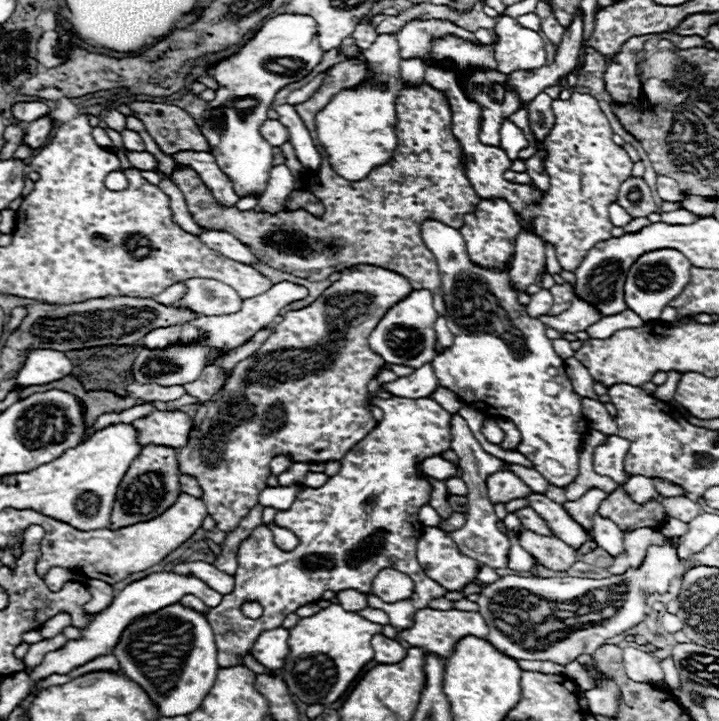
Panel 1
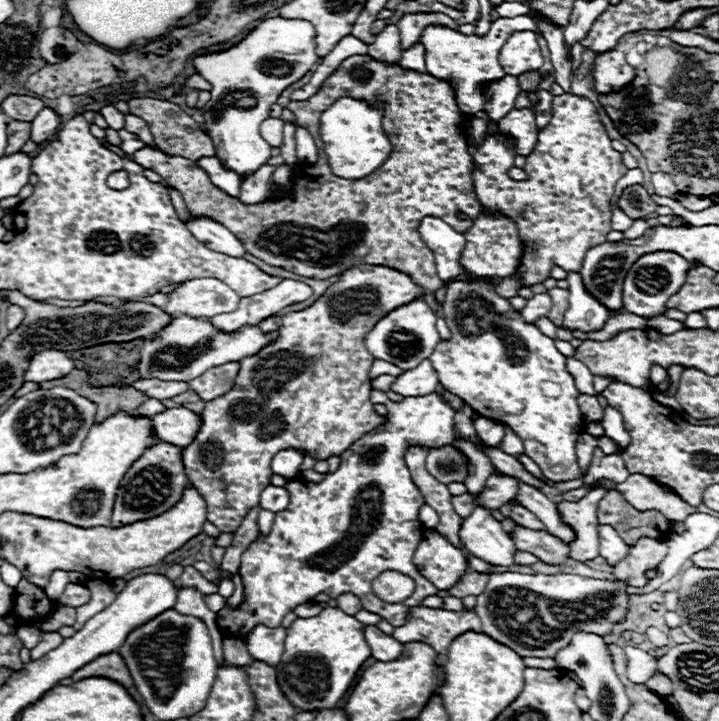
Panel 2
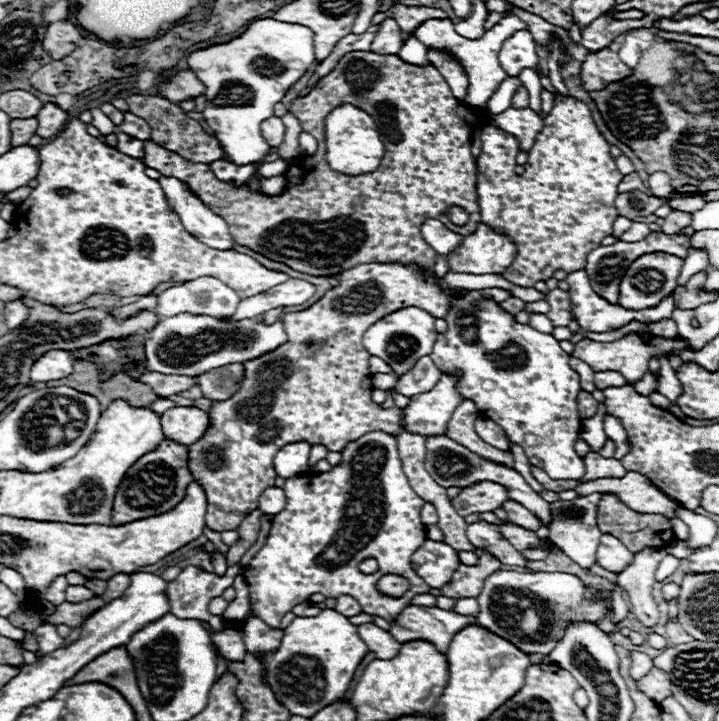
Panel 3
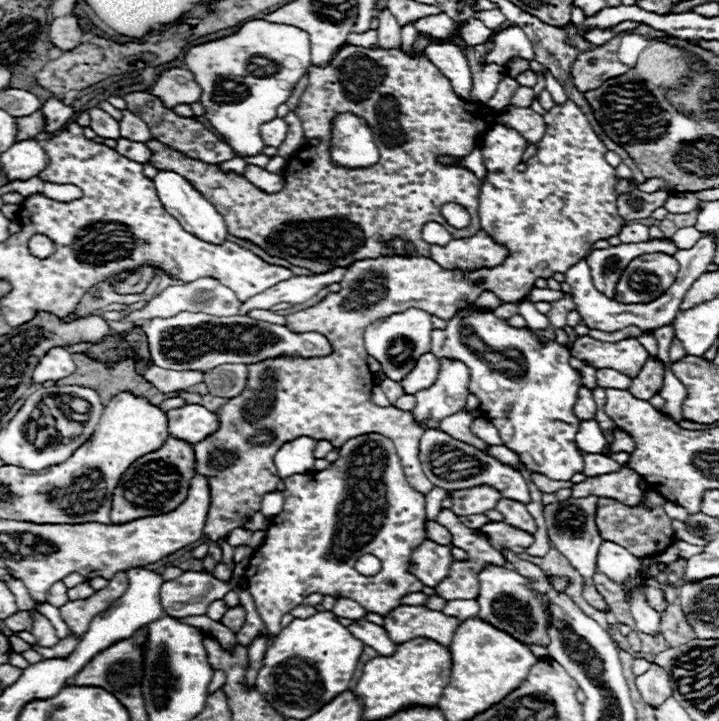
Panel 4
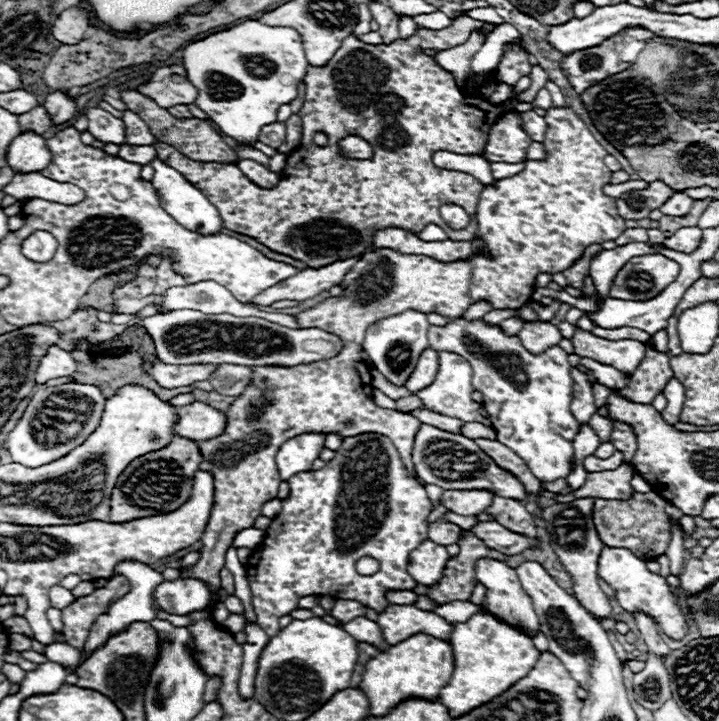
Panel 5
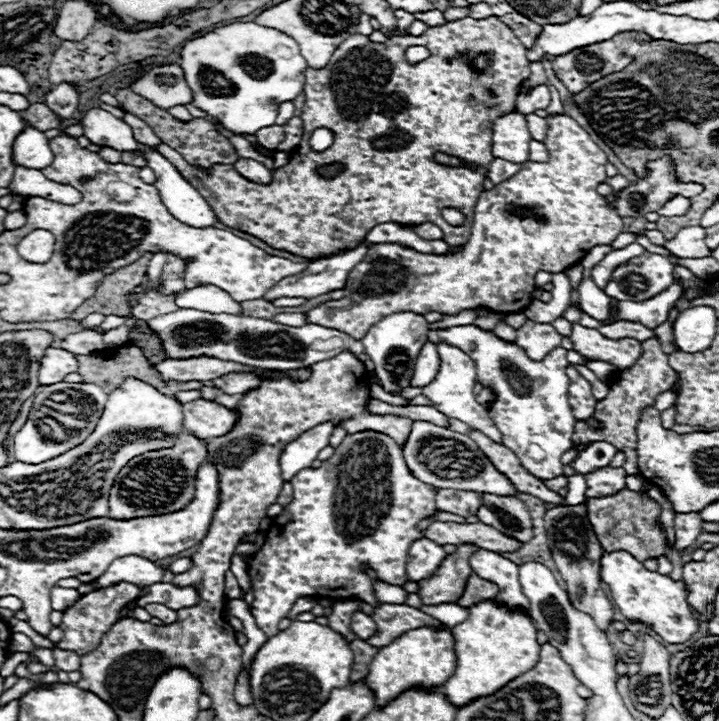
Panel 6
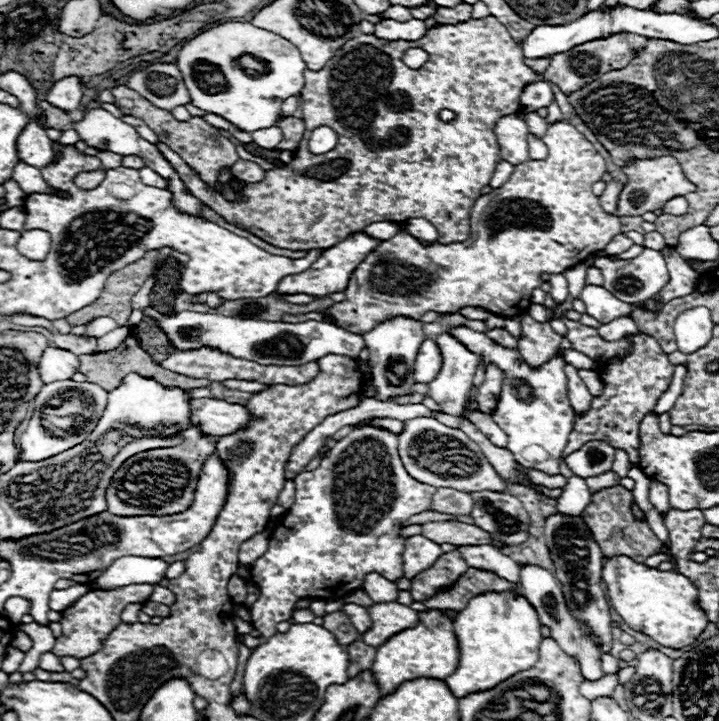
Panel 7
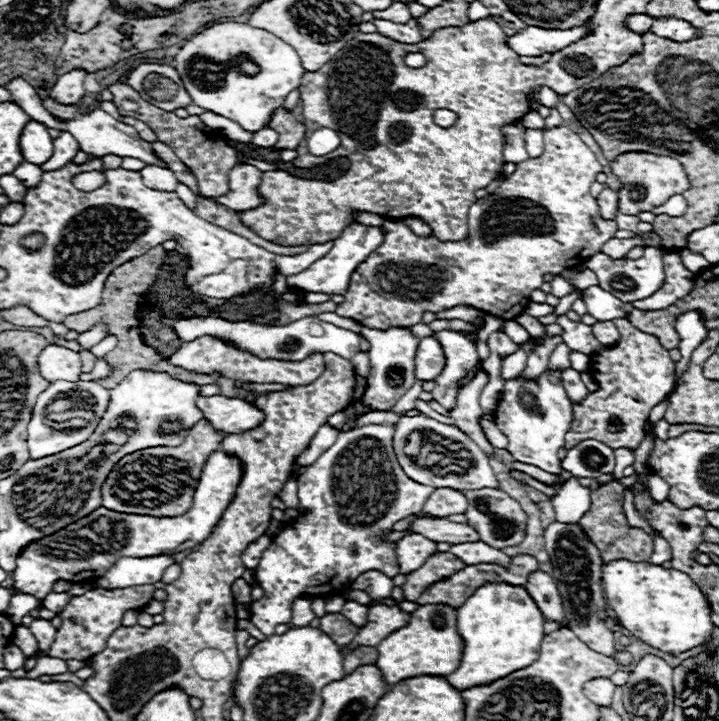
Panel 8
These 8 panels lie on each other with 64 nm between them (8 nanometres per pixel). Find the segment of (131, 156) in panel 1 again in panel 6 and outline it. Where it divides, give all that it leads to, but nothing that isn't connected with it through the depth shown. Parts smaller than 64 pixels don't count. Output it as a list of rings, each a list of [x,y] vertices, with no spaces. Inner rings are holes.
[[[496,16],[474,20],[464,18],[448,22],[444,26],[428,28],[422,36],[394,36],[386,42],[372,42],[368,36],[350,36],[336,48],[332,60],[320,68],[306,72],[304,84],[304,136],[300,148],[290,156],[290,162],[278,170],[272,170],[270,184],[256,184],[242,178],[234,166],[216,164],[212,172],[204,172],[196,166],[190,166],[176,150],[168,144],[158,144],[158,152],[176,166],[176,170],[188,180],[200,196],[212,206],[214,214],[226,226],[248,232],[272,248],[286,250],[310,260],[318,260],[340,252],[344,248],[356,246],[366,238],[368,230],[382,222],[396,224],[414,224],[414,222],[434,222],[442,232],[442,240],[450,246],[460,246],[468,242],[474,206],[482,194],[482,184],[488,174],[488,166],[494,160],[492,156],[492,124],[496,118],[516,110],[516,94],[522,80],[530,78],[526,48],[520,40],[506,28]],[[408,46],[426,46],[430,58],[410,66],[404,58]],[[478,54],[488,54],[490,64],[486,68],[476,68],[472,60]],[[316,126],[342,126],[342,138],[338,136],[334,144],[324,152],[314,152],[308,144],[310,134]],[[444,152],[466,162],[466,166],[444,166],[436,164],[434,156]],[[324,164],[344,164],[344,170],[336,178],[322,178],[316,174],[316,168]],[[444,208],[456,208],[464,214],[464,224],[450,226],[442,218]]]

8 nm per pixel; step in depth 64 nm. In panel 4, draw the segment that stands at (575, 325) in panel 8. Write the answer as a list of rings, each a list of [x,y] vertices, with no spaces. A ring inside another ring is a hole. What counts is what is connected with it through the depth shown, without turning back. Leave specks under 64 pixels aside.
[[[578,336],[572,342],[570,354],[588,360],[594,368],[614,368],[626,376],[636,376],[644,366],[648,352],[636,338],[620,342],[602,342],[590,336]]]

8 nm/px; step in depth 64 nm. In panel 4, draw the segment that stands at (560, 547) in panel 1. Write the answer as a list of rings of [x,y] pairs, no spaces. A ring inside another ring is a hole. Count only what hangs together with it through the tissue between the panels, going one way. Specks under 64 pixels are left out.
[[[488,522],[484,526],[480,526],[480,532],[490,540],[490,546],[494,546],[496,550],[512,550],[514,554],[524,552],[532,542],[534,536],[528,532],[520,532],[518,528],[512,528],[504,522]]]

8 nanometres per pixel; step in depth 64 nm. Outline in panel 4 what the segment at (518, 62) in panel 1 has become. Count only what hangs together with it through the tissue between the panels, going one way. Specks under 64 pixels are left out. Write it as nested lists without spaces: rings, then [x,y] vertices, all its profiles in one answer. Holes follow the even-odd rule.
[[[508,26],[508,28],[504,28],[502,32],[498,32],[494,36],[494,46],[486,54],[484,60],[488,64],[506,66],[508,58],[512,58],[512,56],[520,56],[520,58],[526,58],[526,60],[532,60],[534,58],[534,50],[532,50],[530,40],[516,26]]]

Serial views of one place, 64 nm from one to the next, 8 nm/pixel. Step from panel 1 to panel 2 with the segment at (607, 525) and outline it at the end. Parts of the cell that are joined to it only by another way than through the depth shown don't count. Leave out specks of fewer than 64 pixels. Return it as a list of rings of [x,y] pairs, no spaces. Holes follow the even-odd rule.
[[[598,526],[600,532],[600,556],[608,562],[608,566],[616,566],[620,560],[628,556],[628,546],[618,536],[612,526]]]

